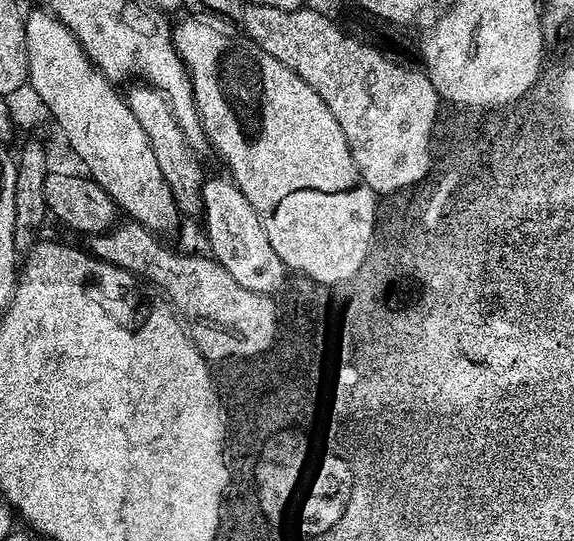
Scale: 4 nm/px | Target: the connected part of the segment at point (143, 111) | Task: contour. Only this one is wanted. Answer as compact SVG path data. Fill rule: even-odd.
M134 82L130 86L131 88L124 92L126 105L132 110L136 122L140 122L144 134L148 134L148 146L152 146L152 154L160 165L160 174L164 174L164 182L168 182L168 190L172 190L172 198L179 213L183 217L201 217L204 175L202 176L201 164L194 157L195 149L184 138L170 104L162 92L145 82Z

